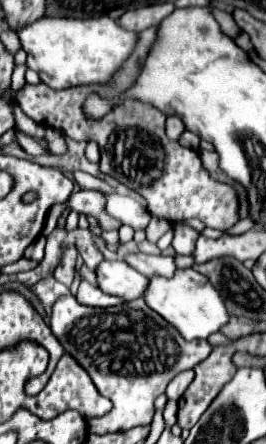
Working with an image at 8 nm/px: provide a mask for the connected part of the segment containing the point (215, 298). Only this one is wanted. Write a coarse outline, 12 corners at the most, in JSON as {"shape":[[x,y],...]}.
{"shape":[[197,270],[153,276],[147,306],[183,338],[229,322],[221,294]]}

